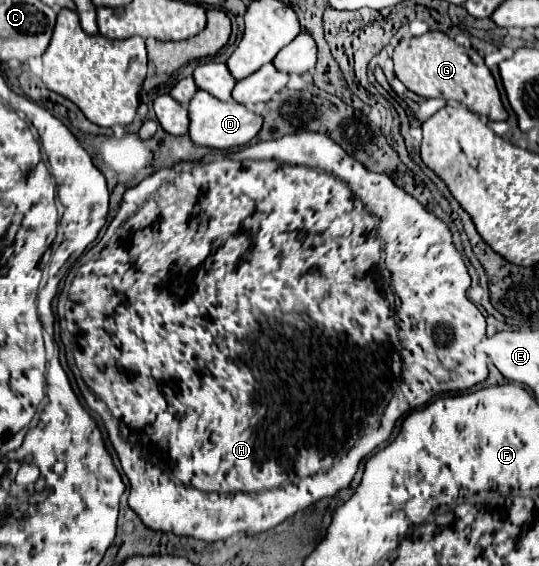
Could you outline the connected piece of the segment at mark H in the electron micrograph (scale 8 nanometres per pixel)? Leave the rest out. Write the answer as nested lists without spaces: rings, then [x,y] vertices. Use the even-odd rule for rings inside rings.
[[[297,132],[293,136],[285,136],[285,138],[279,138],[270,141],[258,141],[253,146],[245,146],[240,148],[235,153],[226,155],[225,151],[220,151],[204,156],[199,161],[184,161],[173,168],[165,168],[157,171],[153,176],[145,178],[143,182],[139,182],[135,188],[129,188],[123,196],[123,202],[121,202],[121,208],[117,212],[117,216],[113,218],[113,222],[109,224],[107,228],[107,234],[105,238],[84,253],[79,259],[79,274],[75,276],[75,280],[71,282],[71,288],[69,288],[69,296],[73,300],[73,316],[75,316],[75,324],[79,328],[77,332],[77,346],[74,342],[74,337],[64,327],[63,319],[59,320],[61,327],[61,342],[64,344],[66,352],[66,359],[68,366],[74,373],[77,385],[80,389],[84,399],[87,400],[89,408],[97,413],[100,418],[105,421],[104,425],[107,429],[107,434],[117,456],[119,456],[119,462],[123,466],[123,472],[127,474],[129,478],[129,506],[139,514],[139,518],[143,520],[145,526],[153,528],[153,530],[163,530],[163,532],[175,532],[179,536],[193,536],[193,538],[199,538],[199,540],[205,540],[205,542],[217,542],[217,540],[225,540],[225,538],[231,538],[235,536],[237,532],[241,534],[259,534],[259,532],[265,532],[265,530],[271,530],[275,528],[277,524],[281,524],[285,518],[293,516],[295,512],[307,508],[309,504],[321,500],[321,498],[329,498],[329,496],[335,496],[339,490],[347,488],[351,482],[353,482],[353,476],[357,472],[357,464],[365,459],[365,456],[369,456],[375,448],[379,448],[383,442],[389,440],[389,436],[393,434],[395,430],[395,424],[405,416],[409,414],[411,410],[419,408],[419,406],[425,406],[431,398],[443,394],[443,392],[463,392],[463,390],[469,390],[473,386],[477,386],[479,382],[483,382],[487,378],[487,356],[475,356],[475,346],[485,338],[485,330],[487,330],[487,322],[483,318],[483,314],[477,310],[477,306],[467,298],[467,288],[471,284],[471,278],[469,278],[469,272],[467,272],[467,266],[461,258],[461,254],[455,250],[453,246],[453,240],[451,240],[451,232],[447,228],[447,224],[443,220],[439,220],[435,214],[427,212],[415,198],[411,198],[405,190],[397,188],[393,184],[393,180],[387,176],[387,174],[375,174],[375,172],[369,172],[361,162],[357,162],[355,158],[351,158],[341,146],[337,146],[331,138],[325,138],[325,134],[313,134],[313,132]],[[393,296],[397,298],[397,302],[401,302],[401,360],[403,360],[403,366],[401,366],[401,374],[399,374],[399,328],[397,328],[397,316],[395,316],[395,304],[393,304]]]

